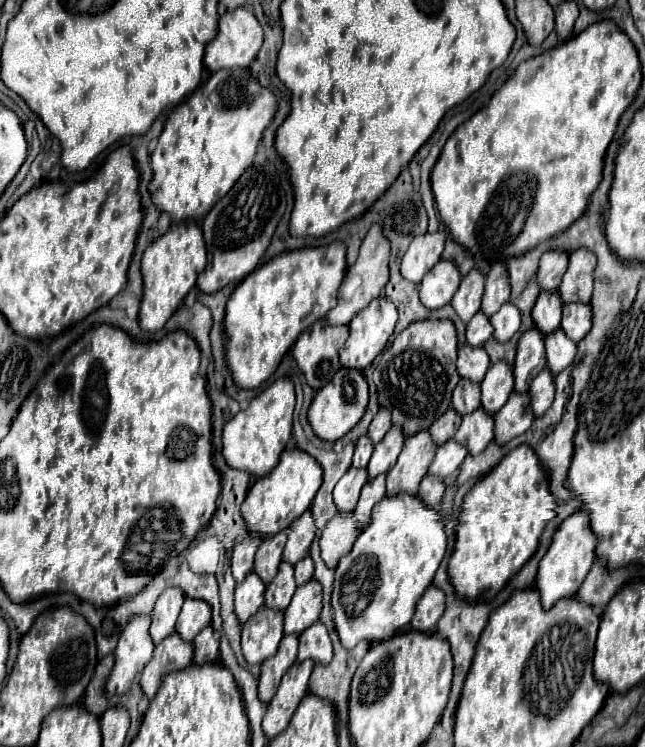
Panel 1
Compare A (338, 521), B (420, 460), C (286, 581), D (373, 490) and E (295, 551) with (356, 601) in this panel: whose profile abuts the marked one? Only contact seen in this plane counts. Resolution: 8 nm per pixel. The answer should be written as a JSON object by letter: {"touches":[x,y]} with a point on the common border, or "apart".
{"A":{"touches":[350,549]},"B":{"touches":[402,491]},"C":"apart","D":{"touches":[372,512]},"E":"apart"}

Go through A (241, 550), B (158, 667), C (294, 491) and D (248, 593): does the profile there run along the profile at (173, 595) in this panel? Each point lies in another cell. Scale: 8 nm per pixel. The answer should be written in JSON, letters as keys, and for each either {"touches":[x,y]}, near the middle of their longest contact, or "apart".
{"A":"apart","B":{"touches":[165,637]},"C":"apart","D":"apart"}

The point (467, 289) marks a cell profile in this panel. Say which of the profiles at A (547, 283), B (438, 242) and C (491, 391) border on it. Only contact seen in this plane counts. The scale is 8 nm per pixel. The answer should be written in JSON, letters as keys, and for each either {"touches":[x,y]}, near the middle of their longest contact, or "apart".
{"A":"apart","B":"apart","C":"apart"}

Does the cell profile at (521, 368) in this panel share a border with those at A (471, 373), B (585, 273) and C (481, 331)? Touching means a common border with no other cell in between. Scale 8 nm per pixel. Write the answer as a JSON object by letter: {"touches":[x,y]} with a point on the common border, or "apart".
{"A":"apart","B":"apart","C":"apart"}

